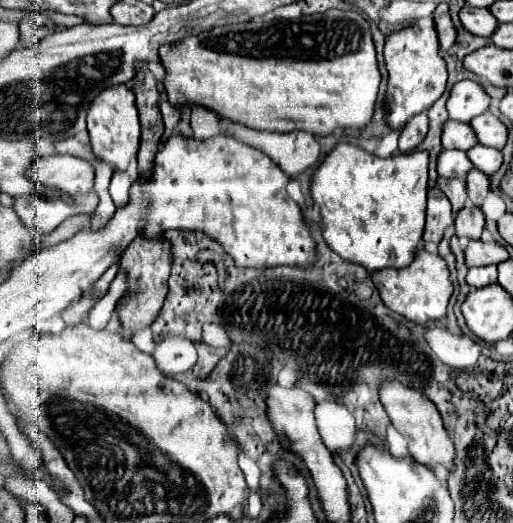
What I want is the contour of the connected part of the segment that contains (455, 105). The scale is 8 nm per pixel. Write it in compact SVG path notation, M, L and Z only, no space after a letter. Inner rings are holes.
M459 81L453 85L451 95L447 99L447 111L449 111L449 119L469 123L473 117L483 115L489 109L491 97L483 91L483 87L475 81Z

